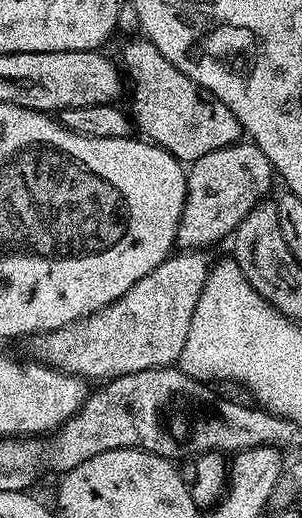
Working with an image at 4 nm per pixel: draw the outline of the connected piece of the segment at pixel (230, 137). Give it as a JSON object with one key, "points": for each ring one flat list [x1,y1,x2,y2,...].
{"points":[[137,37,136,40,133,41,132,44,129,45,128,48,124,51,124,67,123,70,126,72,128,70,128,75,132,79,137,79,136,87,136,108,133,109,131,118,134,120,136,118,136,123,141,127,142,130,145,131,146,134,149,135,150,138,153,139,153,144,159,145,167,154,171,155,173,159,177,161,183,161,183,159,188,159,187,161,195,161,201,159,202,157,206,157,210,153,214,153,215,151,222,150,224,147,230,147,236,144,239,144,242,139,242,128,240,126,240,122,234,117,234,113,230,113,230,109,226,109,226,105,222,105,217,101,217,99,213,99,211,97,205,97,198,90,196,84,191,83,183,73,179,71,177,67,174,66,170,61,166,61,166,57,162,57,162,53,159,49,155,47,154,44,149,43,147,39,143,37]]}

